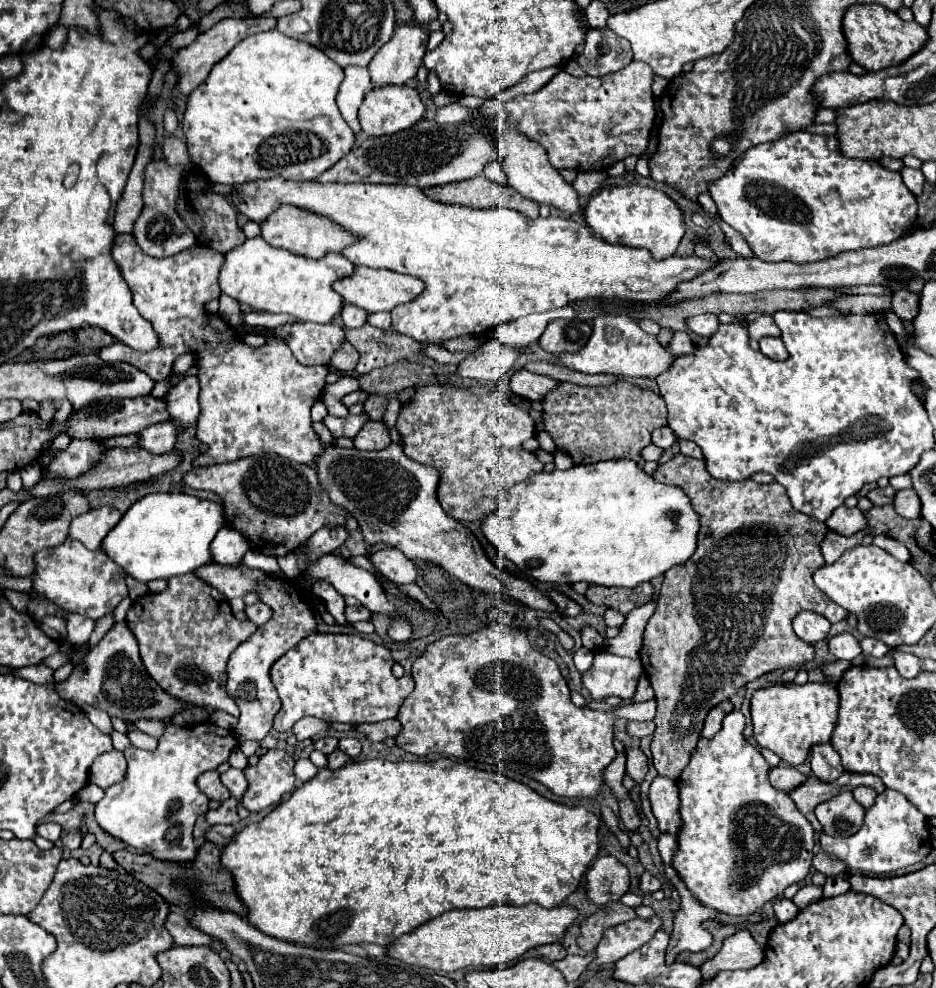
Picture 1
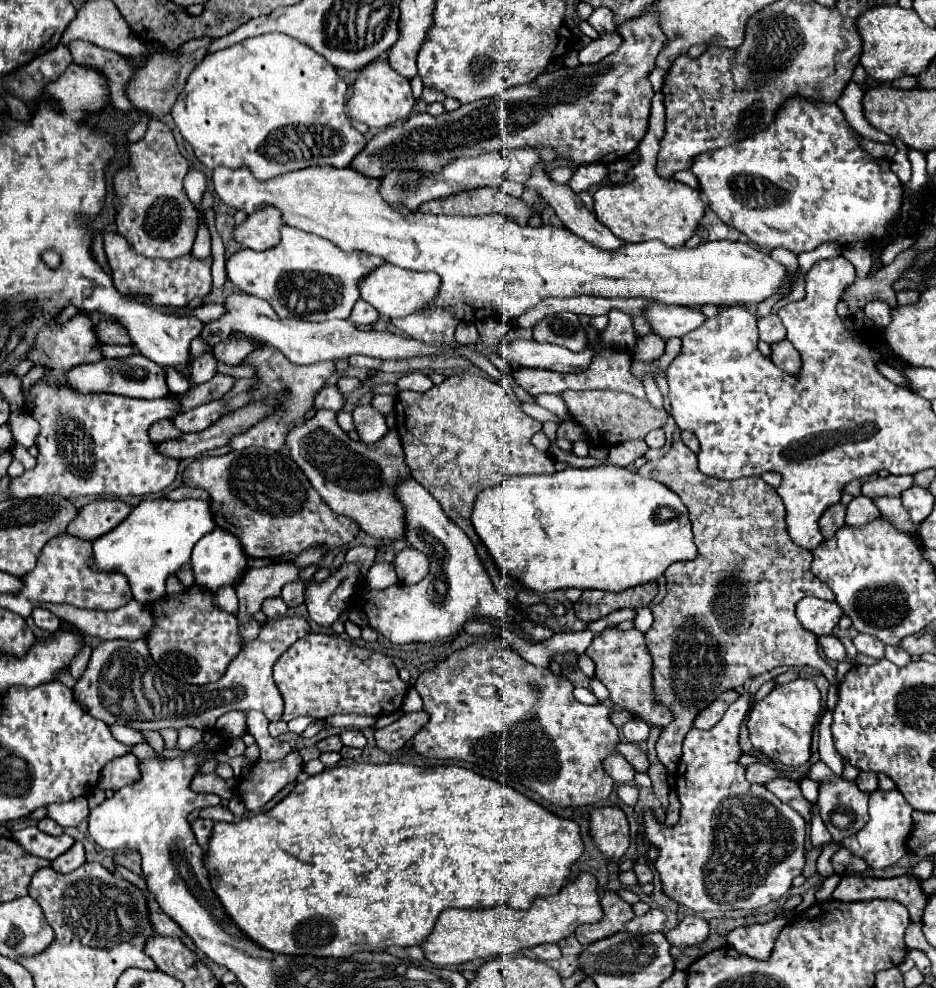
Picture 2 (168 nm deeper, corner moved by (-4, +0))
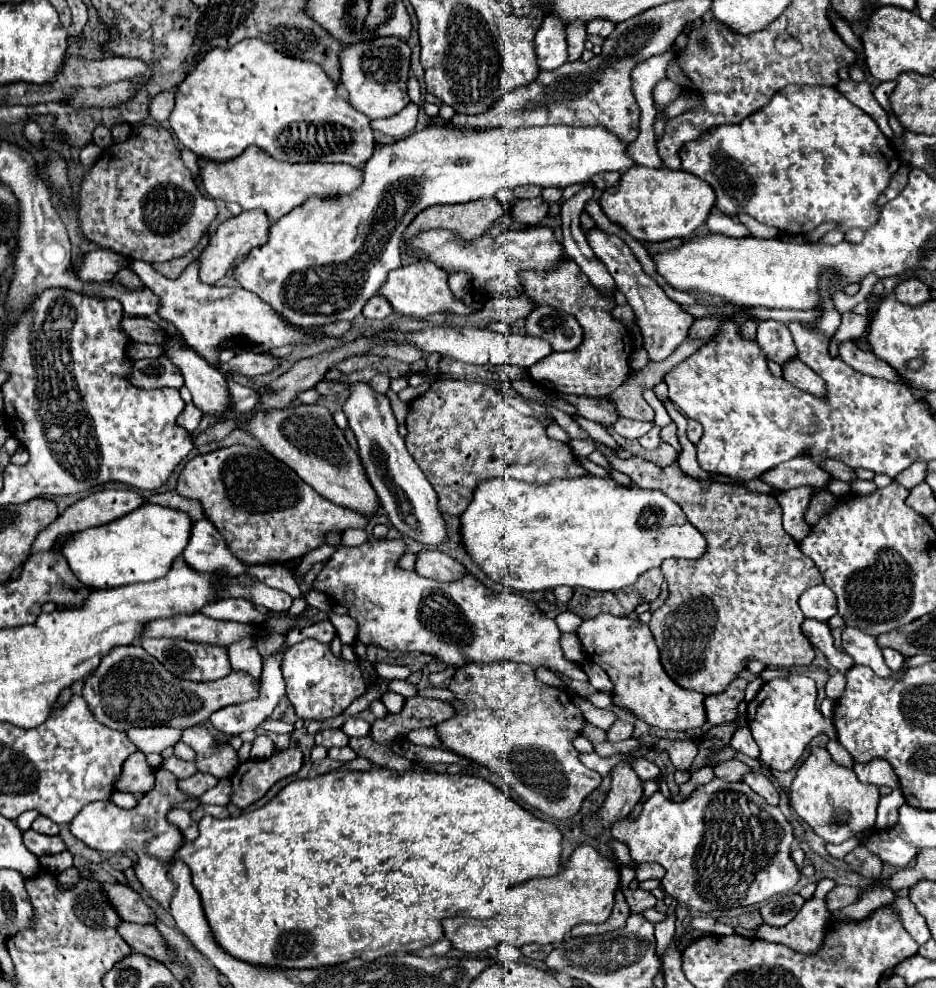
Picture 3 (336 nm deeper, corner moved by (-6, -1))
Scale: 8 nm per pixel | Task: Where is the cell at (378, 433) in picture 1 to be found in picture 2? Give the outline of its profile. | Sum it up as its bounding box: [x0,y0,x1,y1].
[372,394,396,414]

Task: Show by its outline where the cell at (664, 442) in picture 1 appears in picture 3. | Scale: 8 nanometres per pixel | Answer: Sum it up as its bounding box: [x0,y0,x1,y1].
[638,427,660,449]

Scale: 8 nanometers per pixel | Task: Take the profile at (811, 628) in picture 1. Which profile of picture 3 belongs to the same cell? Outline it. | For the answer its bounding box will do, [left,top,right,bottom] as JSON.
[800,585,836,621]

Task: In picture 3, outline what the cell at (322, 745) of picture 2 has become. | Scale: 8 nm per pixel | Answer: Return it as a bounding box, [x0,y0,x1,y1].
[316,729,348,749]

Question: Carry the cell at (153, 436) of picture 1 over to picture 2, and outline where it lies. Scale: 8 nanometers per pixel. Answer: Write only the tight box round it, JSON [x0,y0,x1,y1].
[172,400,224,434]

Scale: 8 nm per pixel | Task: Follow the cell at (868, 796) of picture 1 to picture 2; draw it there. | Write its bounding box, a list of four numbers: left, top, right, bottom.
[856,772,878,794]

